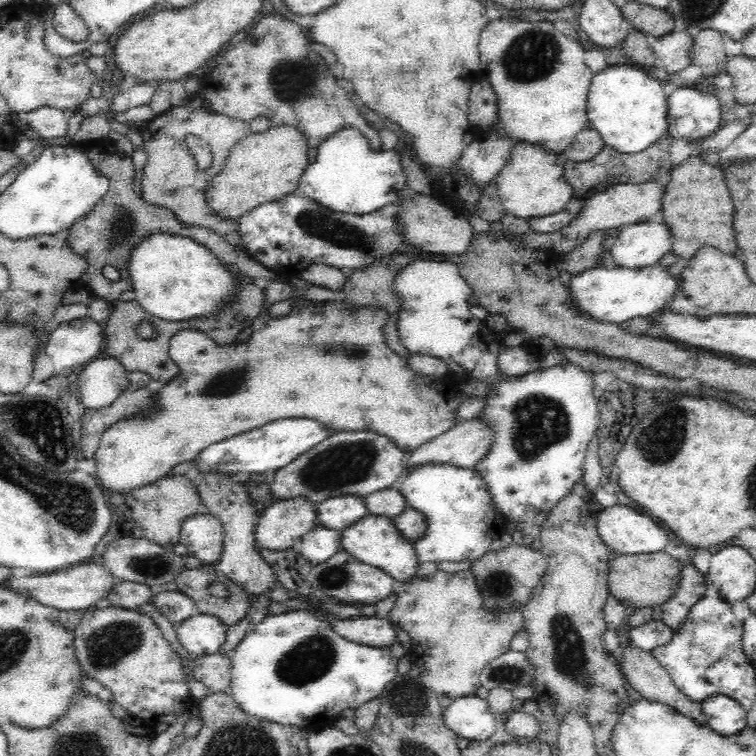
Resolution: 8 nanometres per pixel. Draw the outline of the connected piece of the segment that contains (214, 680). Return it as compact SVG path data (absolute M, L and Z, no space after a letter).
M221 653L195 657L194 678L209 688L220 692L231 684L231 659Z

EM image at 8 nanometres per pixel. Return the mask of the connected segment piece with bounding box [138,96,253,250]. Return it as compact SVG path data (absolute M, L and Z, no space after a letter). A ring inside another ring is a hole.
M188 96L180 106L166 109L160 114L156 123L148 122L138 128L143 138L143 146L147 152L142 182L141 197L147 203L166 207L175 217L184 224L191 224L200 228L207 228L225 238L225 241L239 250L243 250L237 236L235 219L223 220L209 212L203 190L216 174L223 168L230 148L240 139L252 134L250 125L242 120L230 118L210 109L210 103L205 98ZM196 135L203 142L210 145L214 152L210 168L202 170L198 166L197 158L186 144L186 136Z

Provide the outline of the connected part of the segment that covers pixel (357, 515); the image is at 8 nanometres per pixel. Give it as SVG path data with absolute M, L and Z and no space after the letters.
M338 495L316 504L319 526L343 531L368 514L364 497Z

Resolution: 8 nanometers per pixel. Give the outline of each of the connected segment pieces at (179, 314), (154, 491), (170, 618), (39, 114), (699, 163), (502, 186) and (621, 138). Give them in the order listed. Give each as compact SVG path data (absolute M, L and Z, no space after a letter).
M156 233L146 237L145 240L140 241L136 248L130 253L129 256L129 275L131 282L133 283L133 291L135 294L135 301L151 315L157 316L162 320L188 320L188 318L194 318L194 316L206 316L206 314L218 314L220 308L224 309L226 306L230 306L237 300L237 294L240 293L242 273L234 273L230 271L230 267L226 263L218 259L216 255L212 253L209 247L202 246L201 243L196 242L194 239L180 236L170 233Z
M167 476L153 484L141 486L125 494L125 502L112 509L114 522L120 524L124 537L146 538L159 545L180 544L182 522L198 514L204 504L188 476Z
M162 591L152 597L151 606L156 614L166 622L180 624L199 614L192 598L179 591Z
M42 107L23 115L22 118L22 123L28 124L44 140L66 136L68 122L63 110Z
M698 154L688 157L670 172L659 219L668 227L672 237L671 251L680 259L691 259L702 246L718 246L724 254L736 252L737 242L732 230L735 208L726 186L722 167L706 164Z
M532 143L514 144L510 148L510 160L498 173L497 194L506 211L518 218L529 219L556 214L573 197L573 188L564 178L564 153L552 153Z
M610 66L593 76L587 94L587 117L590 128L596 129L602 141L624 154L636 154L668 134L668 94L666 83L660 84L640 68Z

